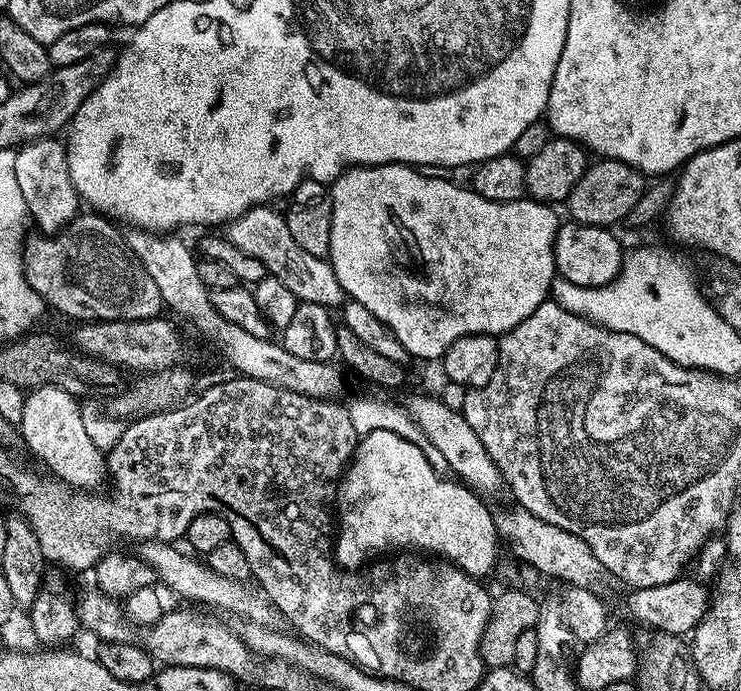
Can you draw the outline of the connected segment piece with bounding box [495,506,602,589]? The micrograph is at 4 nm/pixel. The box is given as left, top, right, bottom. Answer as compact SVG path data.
M512 506L509 512L495 513L496 532L501 541L521 560L529 564L536 572L544 576L558 576L562 580L569 580L567 583L573 588L595 589L596 583L602 577L602 569L598 558L594 558L594 550L582 542L574 534L562 530L558 526L550 526L550 522L542 522L534 514L519 510Z

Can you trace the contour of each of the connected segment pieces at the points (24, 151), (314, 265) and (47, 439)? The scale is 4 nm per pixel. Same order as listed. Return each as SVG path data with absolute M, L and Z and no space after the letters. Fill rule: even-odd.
M56 138L31 140L29 144L19 145L15 149L16 162L14 174L18 177L18 186L22 189L22 198L26 198L31 223L40 227L44 234L61 232L75 216L81 215L82 201L70 178L68 149Z
M261 206L246 210L246 214L227 225L226 238L234 242L238 250L250 254L250 258L258 258L258 262L266 266L268 275L283 282L297 301L317 304L329 310L339 309L344 304L346 297L331 263L323 256L309 254L307 250L302 250L302 246L298 246L298 242L294 242L287 219L275 207Z
M58 386L33 388L25 395L22 422L18 425L18 436L42 462L43 467L64 484L77 490L94 490L107 479L107 459L103 449L94 446L90 434L86 434L84 412L77 397L58 390Z

